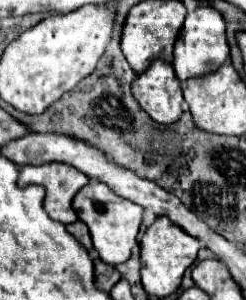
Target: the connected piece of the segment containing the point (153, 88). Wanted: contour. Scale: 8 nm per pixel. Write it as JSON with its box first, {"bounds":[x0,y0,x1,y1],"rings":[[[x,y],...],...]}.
{"bounds":[131,61,183,125],"rings":[[[167,61],[151,63],[151,67],[133,81],[131,93],[143,111],[157,123],[171,125],[183,113],[181,81],[177,79],[173,65]]]}

